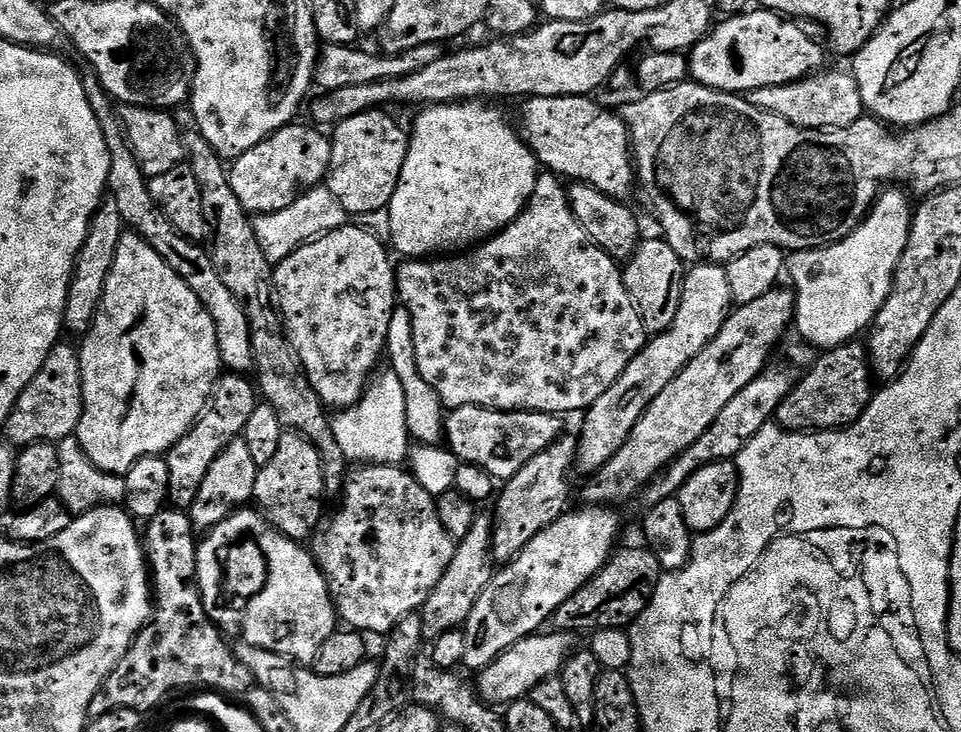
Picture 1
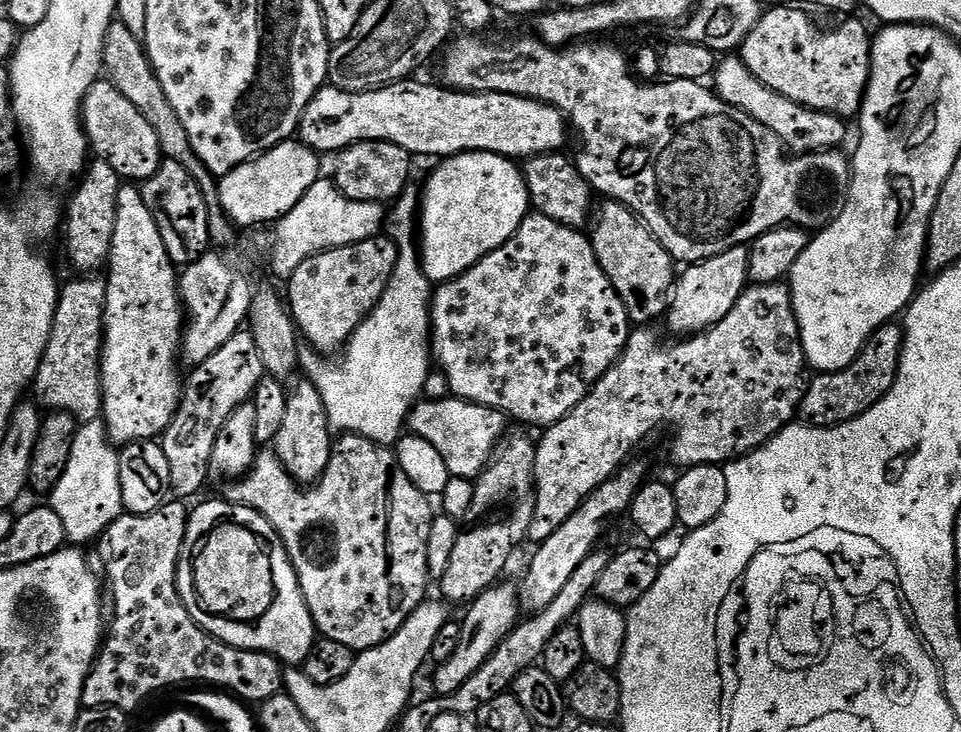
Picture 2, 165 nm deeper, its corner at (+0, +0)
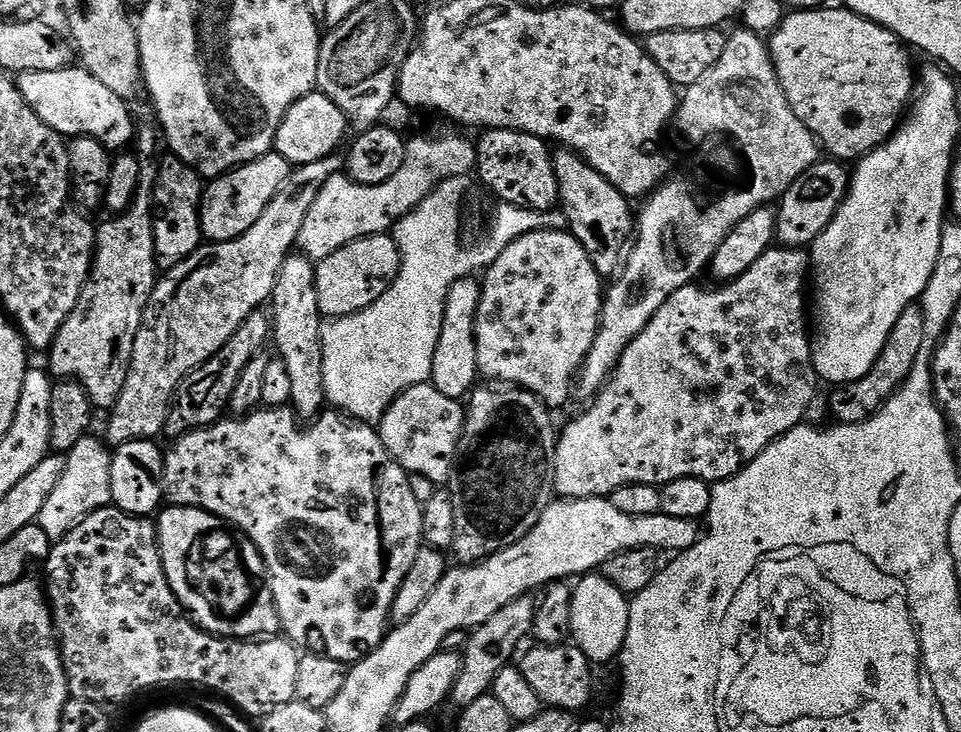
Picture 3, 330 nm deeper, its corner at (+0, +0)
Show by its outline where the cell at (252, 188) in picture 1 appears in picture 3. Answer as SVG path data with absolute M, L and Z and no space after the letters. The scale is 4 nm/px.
M273 150L249 164L241 164L223 176L215 177L207 185L204 203L200 206L203 239L208 242L233 240L246 234L246 230L250 230L250 226L258 222L262 210L270 206L270 198L278 194L278 190L284 185L292 169L293 165Z

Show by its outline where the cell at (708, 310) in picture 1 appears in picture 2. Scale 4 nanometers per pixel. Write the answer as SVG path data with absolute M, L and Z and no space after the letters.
M741 246L731 248L722 254L714 254L714 258L701 260L699 264L689 264L679 273L672 289L672 303L668 306L666 321L668 328L680 338L691 338L697 332L705 332L712 328L738 302L744 289L749 287L748 278L748 248Z

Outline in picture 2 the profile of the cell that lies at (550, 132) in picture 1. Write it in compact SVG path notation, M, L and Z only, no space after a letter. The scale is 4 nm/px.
M416 79L399 80L396 84L388 84L384 88L370 88L367 92L347 92L331 86L319 88L300 119L299 139L317 154L339 154L350 145L363 140L381 140L394 146L402 146L402 150L416 158L447 158L463 152L489 152L520 162L530 156L560 152L568 136L570 137L568 121L553 104L543 104L540 100L522 98L514 94L449 90L439 83L423 84Z

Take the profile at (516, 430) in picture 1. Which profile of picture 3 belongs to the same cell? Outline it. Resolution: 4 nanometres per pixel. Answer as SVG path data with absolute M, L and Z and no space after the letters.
M432 383L419 384L395 400L380 420L378 431L384 449L411 475L428 478L436 486L453 479L458 467L460 439L464 433L466 408L454 398L446 398Z

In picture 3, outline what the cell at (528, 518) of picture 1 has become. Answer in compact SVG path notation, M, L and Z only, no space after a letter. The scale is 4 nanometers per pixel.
M773 246L768 249L746 274L731 282L721 283L720 288L699 288L693 282L674 290L662 306L650 318L650 322L626 346L622 358L612 371L611 379L596 393L592 404L577 420L569 422L559 433L554 454L554 489L557 497L566 500L595 500L608 498L614 490L627 484L654 484L663 486L678 478L698 478L709 482L731 480L740 469L745 468L758 454L767 450L779 436L784 436L791 428L801 427L804 415L816 396L818 377L812 366L812 341L810 339L810 320L804 317L804 283L810 280L810 256L803 248Z

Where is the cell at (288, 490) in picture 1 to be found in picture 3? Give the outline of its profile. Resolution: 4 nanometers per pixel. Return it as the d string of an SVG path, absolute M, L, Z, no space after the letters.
M289 254L282 262L278 282L272 291L270 340L273 345L276 343L275 355L286 362L286 374L290 374L290 407L304 422L315 420L326 408L322 346L324 326L318 306L316 264L303 254Z

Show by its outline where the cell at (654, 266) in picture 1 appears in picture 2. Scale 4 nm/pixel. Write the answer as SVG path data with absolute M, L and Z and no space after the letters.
M609 199L603 203L601 208L599 205L595 209L594 223L590 228L592 249L606 278L610 278L614 290L618 290L618 298L622 298L622 306L626 306L629 321L636 326L651 325L651 320L659 316L661 319L672 303L672 289L678 279L677 261L625 204Z

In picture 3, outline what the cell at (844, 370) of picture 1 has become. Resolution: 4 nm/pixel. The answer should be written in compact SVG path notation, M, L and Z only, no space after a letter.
M918 306L902 310L898 322L894 322L894 330L890 330L890 338L870 374L858 378L849 384L842 384L831 389L832 397L828 400L828 408L832 411L833 421L841 424L860 424L870 419L886 403L907 380L910 370L918 354L924 348L924 311Z

